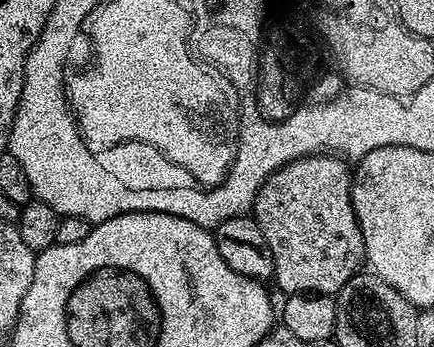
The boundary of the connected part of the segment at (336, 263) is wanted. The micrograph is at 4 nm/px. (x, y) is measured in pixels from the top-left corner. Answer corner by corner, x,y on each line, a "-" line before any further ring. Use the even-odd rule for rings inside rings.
313,155
284,166
261,187
251,212
270,247
274,259
274,282
281,294
335,295
351,277
361,272
366,258
362,231
352,206
352,175
347,160
336,155

